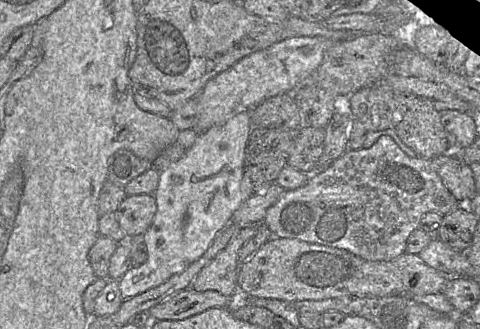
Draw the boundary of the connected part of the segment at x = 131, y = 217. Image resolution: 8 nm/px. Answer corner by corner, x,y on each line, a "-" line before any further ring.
154,195
128,196
114,214
127,238
142,237
150,227
156,212

